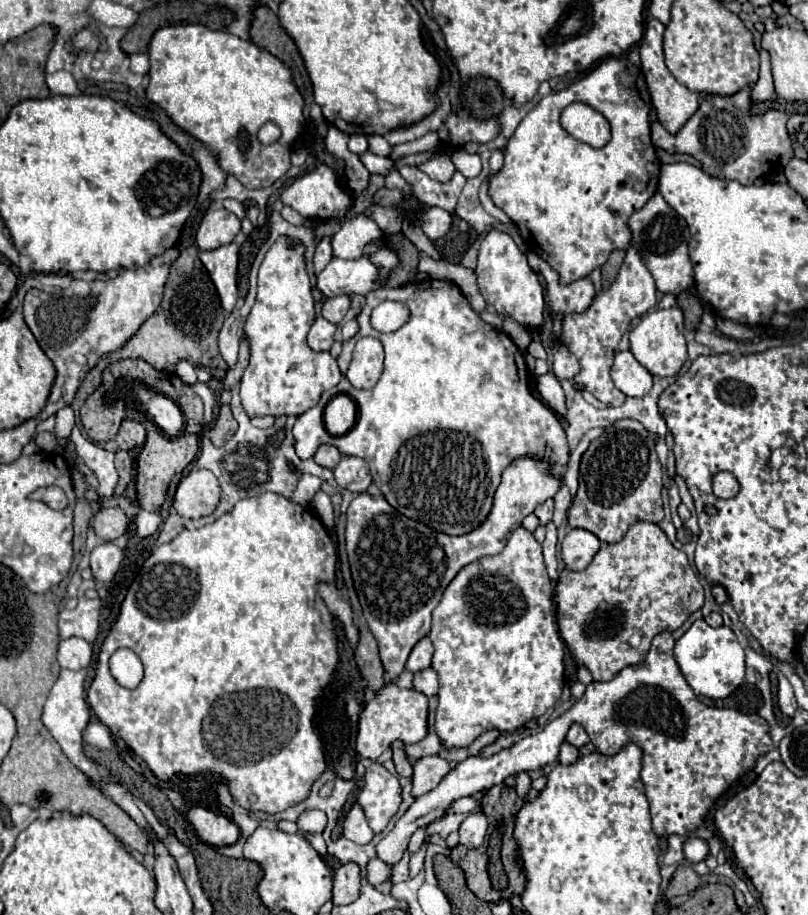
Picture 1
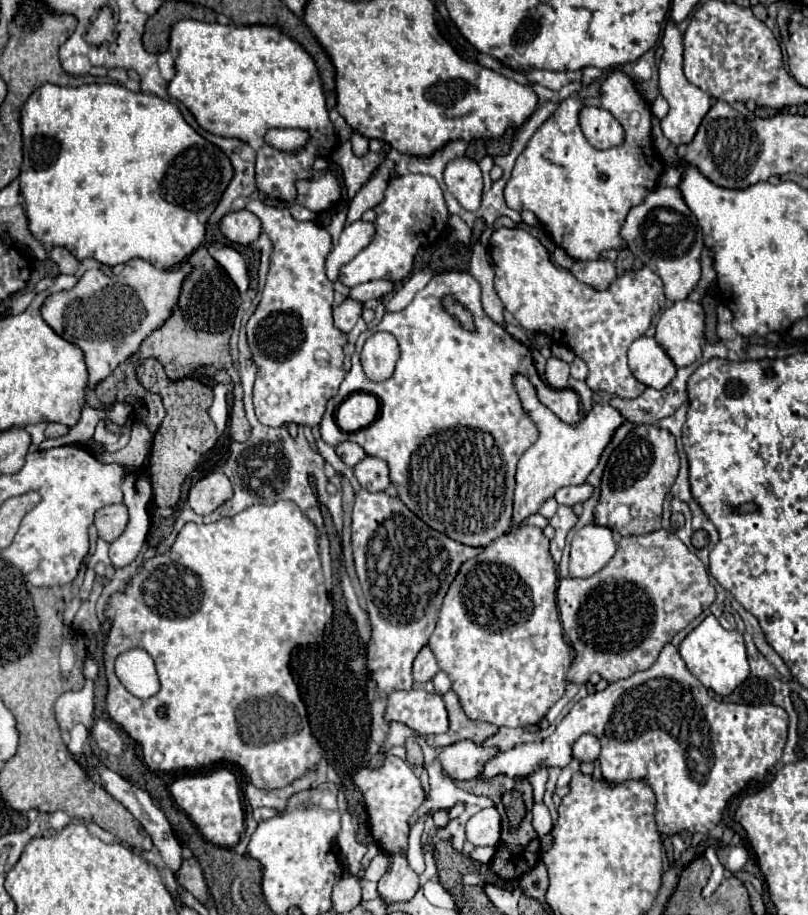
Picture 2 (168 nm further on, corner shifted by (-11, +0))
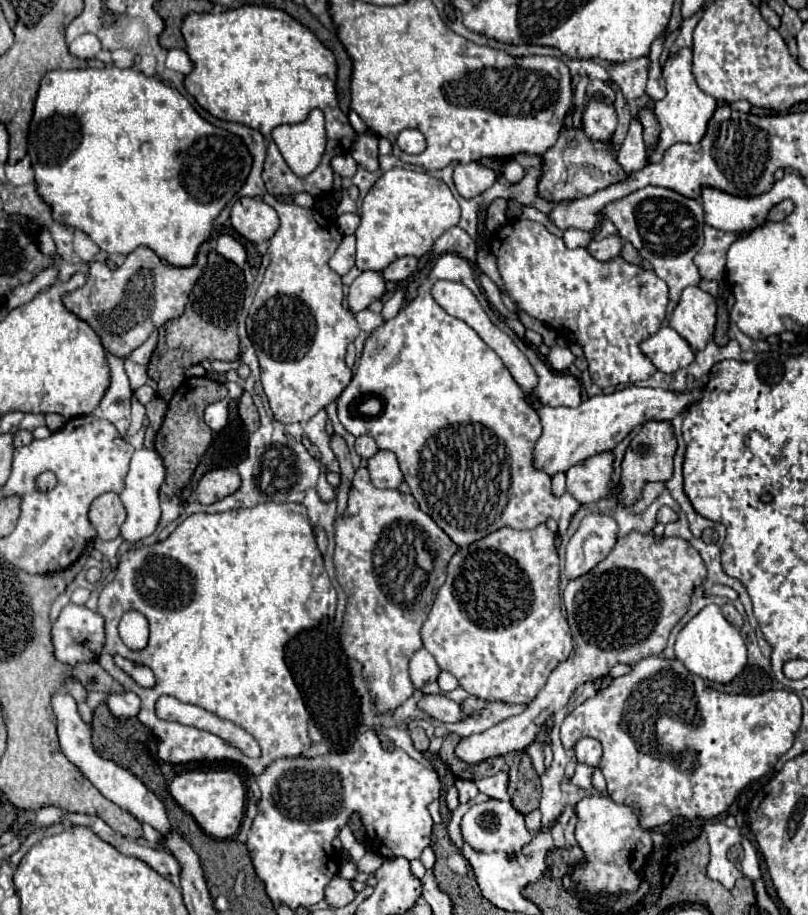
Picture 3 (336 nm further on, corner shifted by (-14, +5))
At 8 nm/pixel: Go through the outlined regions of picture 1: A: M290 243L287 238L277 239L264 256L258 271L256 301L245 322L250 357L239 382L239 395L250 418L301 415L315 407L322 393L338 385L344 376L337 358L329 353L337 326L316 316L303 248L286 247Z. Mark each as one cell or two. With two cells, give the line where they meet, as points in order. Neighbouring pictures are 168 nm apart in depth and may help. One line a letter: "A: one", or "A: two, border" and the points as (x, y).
A: two, border (317, 317), (307, 332), (306, 343), (315, 352), (324, 350), (328, 352)

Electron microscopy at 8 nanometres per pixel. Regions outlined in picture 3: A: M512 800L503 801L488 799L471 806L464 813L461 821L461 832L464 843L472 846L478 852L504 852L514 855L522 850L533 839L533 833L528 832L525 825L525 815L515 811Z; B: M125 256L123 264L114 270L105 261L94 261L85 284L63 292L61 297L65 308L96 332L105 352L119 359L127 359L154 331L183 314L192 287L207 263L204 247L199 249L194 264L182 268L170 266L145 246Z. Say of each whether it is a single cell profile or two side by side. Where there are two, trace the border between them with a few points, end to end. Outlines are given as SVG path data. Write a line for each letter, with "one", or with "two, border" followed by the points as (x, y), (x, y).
A: one
B: one

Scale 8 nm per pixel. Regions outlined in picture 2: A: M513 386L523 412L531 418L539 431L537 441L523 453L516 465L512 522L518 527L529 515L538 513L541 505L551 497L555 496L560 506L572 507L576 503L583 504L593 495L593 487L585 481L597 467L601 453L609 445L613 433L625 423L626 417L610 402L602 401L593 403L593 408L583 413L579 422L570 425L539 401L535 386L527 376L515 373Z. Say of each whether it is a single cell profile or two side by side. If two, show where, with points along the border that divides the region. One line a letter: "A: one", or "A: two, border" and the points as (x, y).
A: two, border (584, 482), (562, 486), (554, 495)

